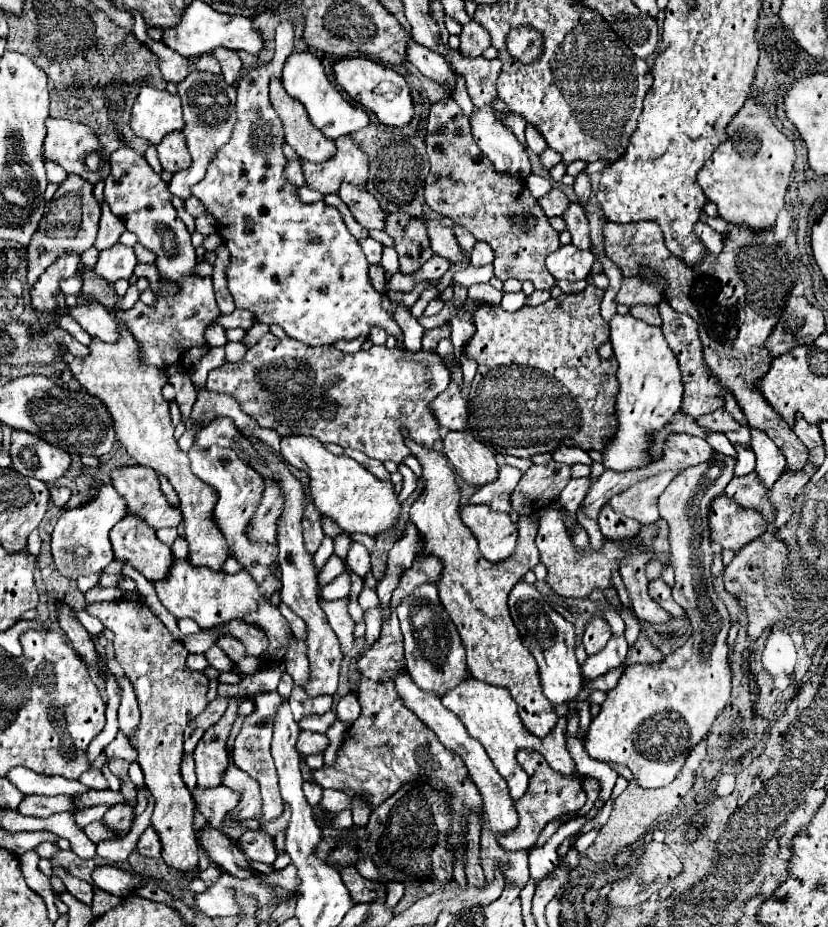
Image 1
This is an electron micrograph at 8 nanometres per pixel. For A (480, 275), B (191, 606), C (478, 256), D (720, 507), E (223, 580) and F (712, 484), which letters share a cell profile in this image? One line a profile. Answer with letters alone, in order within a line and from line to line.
A
B E
C
D
F

